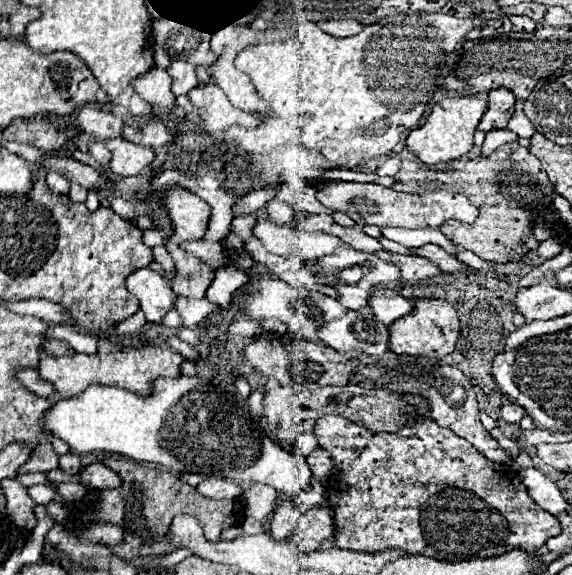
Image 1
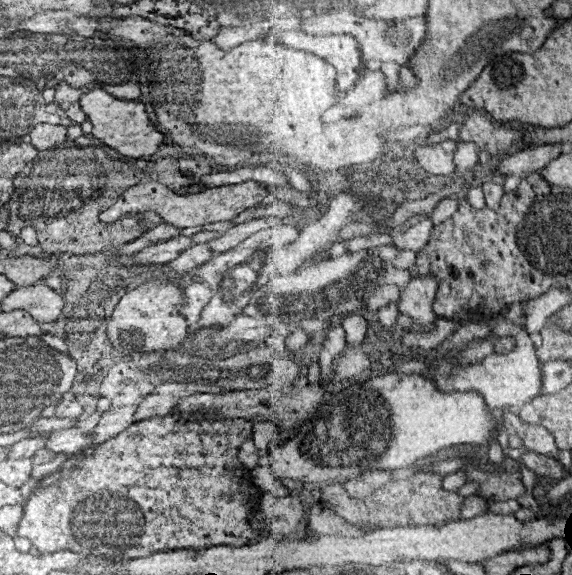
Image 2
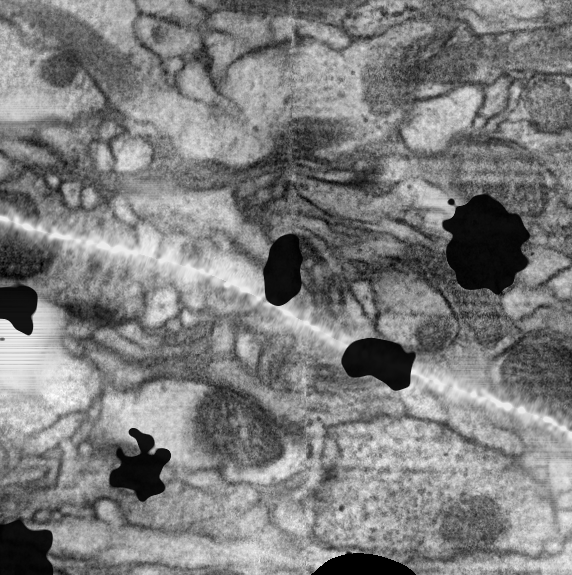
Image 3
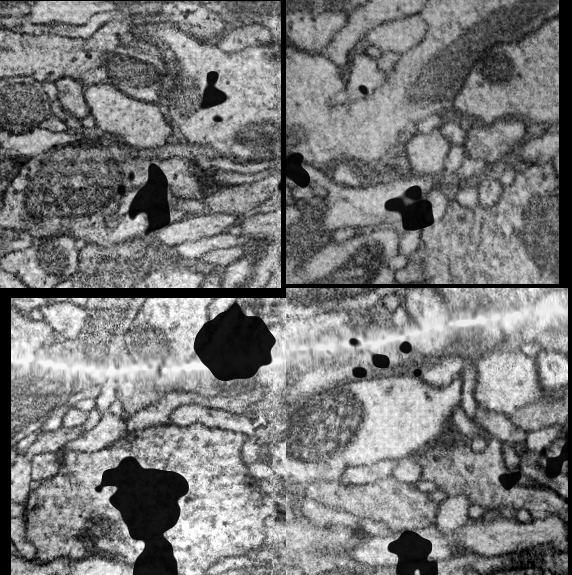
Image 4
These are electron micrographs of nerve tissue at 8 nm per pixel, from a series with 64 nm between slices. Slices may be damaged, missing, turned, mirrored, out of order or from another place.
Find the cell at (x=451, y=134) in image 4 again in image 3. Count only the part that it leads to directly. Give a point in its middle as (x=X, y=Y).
(x=110, y=129)

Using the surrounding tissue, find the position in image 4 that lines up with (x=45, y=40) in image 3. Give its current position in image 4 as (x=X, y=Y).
(x=515, y=39)

